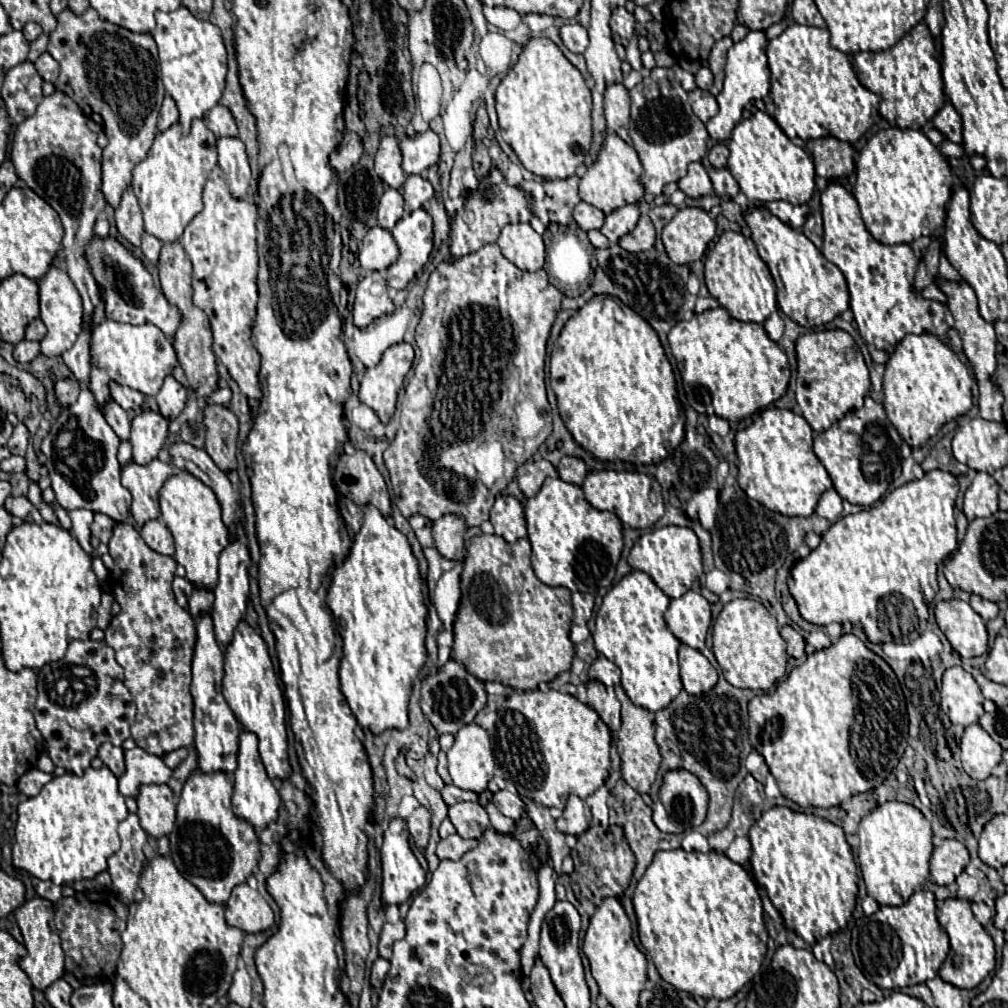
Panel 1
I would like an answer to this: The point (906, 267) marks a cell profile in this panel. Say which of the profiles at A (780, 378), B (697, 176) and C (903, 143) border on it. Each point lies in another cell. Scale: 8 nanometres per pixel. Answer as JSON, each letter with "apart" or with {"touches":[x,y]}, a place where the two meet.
{"A":"apart","B":"apart","C":{"touches":[869,231]}}

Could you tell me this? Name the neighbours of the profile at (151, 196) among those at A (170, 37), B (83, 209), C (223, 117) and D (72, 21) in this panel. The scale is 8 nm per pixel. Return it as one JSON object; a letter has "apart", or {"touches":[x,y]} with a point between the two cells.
{"A":{"touches":[190,125]},"B":"apart","C":{"touches":[209,128]},"D":{"touches":[141,159]}}

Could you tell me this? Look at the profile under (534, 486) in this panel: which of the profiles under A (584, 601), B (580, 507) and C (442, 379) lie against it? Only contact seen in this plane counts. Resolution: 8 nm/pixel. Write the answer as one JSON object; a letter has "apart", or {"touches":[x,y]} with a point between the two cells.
{"A":"apart","B":{"touches":[541,486]},"C":{"touches":[521,464]}}

